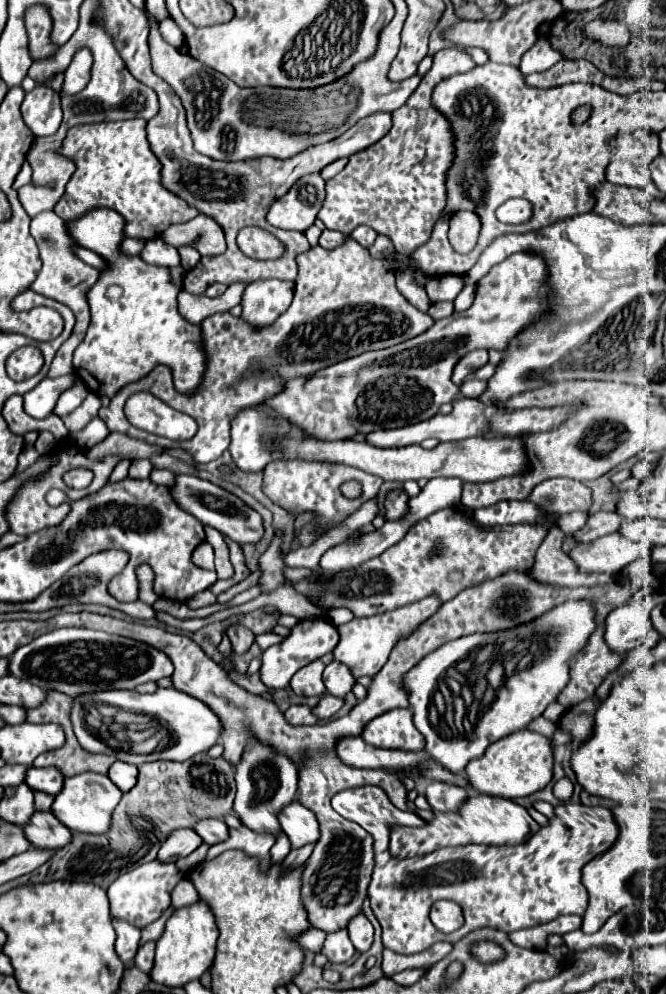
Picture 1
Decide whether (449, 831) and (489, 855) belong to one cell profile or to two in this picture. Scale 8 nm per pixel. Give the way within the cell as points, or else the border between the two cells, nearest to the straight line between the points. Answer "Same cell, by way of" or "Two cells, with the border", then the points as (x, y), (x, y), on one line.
Two cells, with the border (402, 859), (421, 857), (441, 848), (461, 847), (469, 844), (515, 845), (525, 842), (526, 839), (531, 838), (538, 831)

